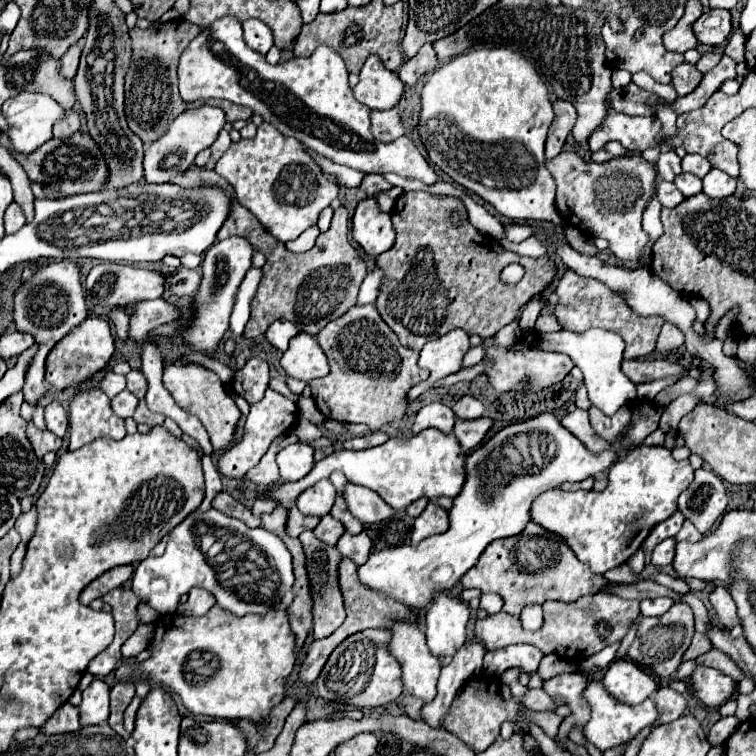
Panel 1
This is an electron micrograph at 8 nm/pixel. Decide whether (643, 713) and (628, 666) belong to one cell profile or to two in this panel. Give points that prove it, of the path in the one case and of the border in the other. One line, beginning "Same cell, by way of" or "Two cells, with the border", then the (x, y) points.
Two cells, with the border (601, 682), (606, 692), (614, 700), (622, 704), (637, 706), (642, 704), (644, 700), (652, 697)

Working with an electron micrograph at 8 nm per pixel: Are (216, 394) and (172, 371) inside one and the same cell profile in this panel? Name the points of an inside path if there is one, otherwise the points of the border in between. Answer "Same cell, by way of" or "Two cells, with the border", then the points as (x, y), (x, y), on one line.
Same cell, by way of (194, 387)

